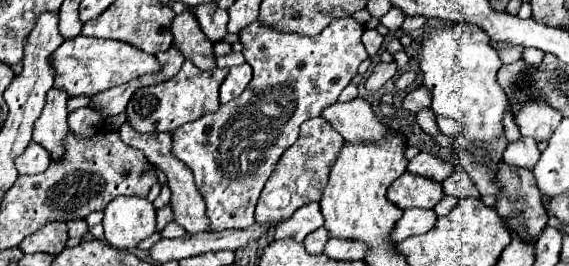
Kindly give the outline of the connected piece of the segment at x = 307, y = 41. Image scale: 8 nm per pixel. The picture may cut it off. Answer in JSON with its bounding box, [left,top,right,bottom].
[172,17,368,231]

